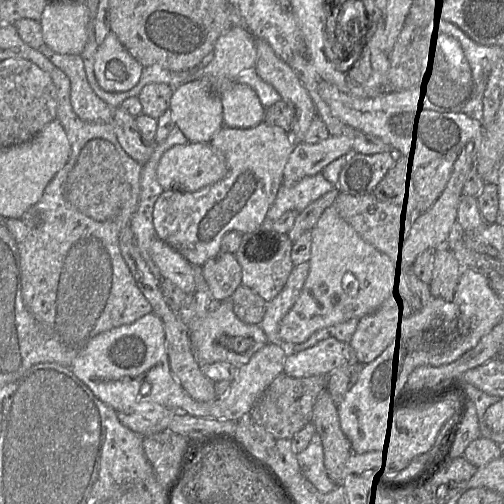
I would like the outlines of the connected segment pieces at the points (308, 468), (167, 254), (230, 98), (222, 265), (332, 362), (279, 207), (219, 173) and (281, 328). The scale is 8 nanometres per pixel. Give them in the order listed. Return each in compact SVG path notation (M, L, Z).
M315 435L305 450L296 454L296 461L301 474L322 494L335 488L324 466L321 440Z
M156 237L150 253L161 278L170 280L185 294L194 293L194 268L179 252Z
M235 81L220 95L223 123L229 128L254 128L263 122L265 108L256 93L247 85Z
M220 251L201 266L201 273L213 301L227 300L241 284L241 269L232 253Z
M330 337L299 352L289 355L285 352L282 373L294 378L328 377L332 371L354 359L349 341Z
M322 175L303 178L291 187L281 186L266 215L265 222L275 222L287 211L302 212L310 203L333 189L333 185Z
M188 142L165 151L158 162L156 173L158 182L164 190L198 191L221 180L227 173L227 164L210 142Z
M331 205L325 210L311 230L311 251L308 262L294 266L288 279L271 301L266 303L259 324L267 342L280 346L284 351L302 343L317 330L361 317L375 311L383 300L402 284L409 268L398 268L388 256L366 243Z

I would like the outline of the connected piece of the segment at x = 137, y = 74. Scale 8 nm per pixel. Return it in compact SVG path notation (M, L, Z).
M112 31L98 46L94 73L104 91L121 93L131 90L139 82L143 69Z

